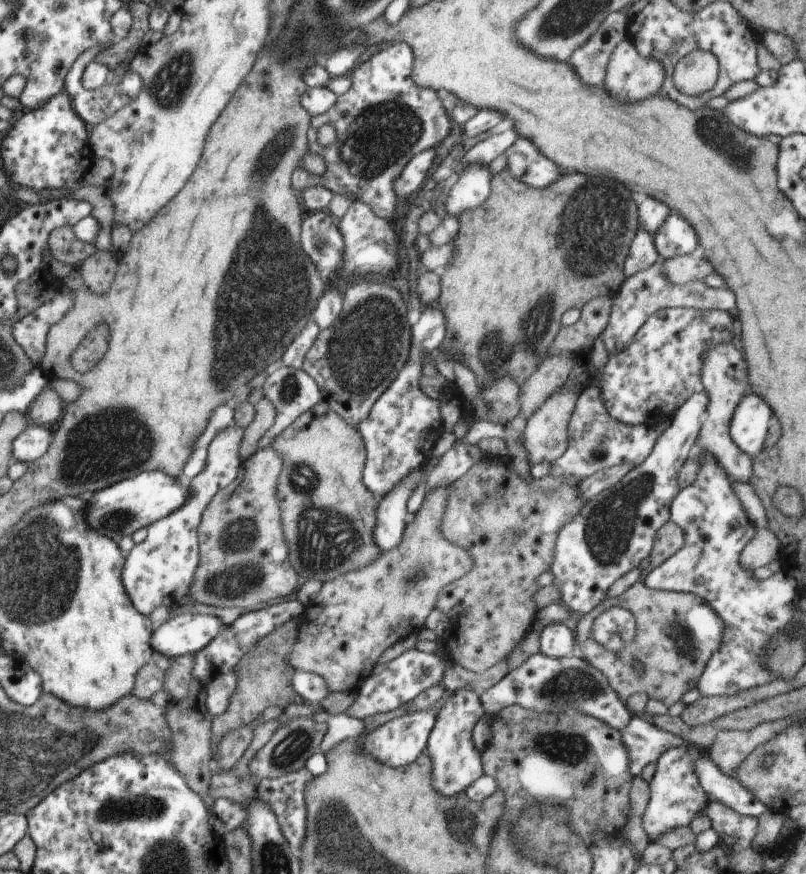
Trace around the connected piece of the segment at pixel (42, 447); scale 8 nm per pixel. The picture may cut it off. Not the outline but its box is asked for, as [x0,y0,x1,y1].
[12,426,52,464]

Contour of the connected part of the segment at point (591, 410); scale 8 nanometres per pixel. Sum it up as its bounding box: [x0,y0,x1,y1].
[549,373,659,480]

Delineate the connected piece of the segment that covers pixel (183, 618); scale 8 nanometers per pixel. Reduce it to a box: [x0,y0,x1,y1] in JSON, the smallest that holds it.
[148,614,223,659]

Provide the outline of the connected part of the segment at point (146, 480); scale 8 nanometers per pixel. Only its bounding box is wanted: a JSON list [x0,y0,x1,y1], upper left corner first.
[85,472,188,543]

